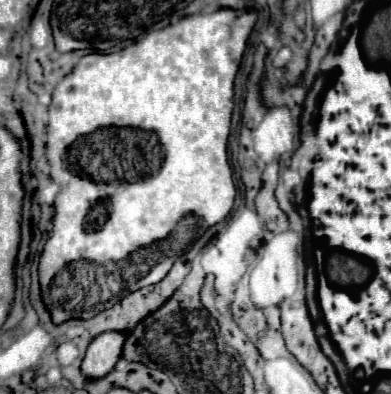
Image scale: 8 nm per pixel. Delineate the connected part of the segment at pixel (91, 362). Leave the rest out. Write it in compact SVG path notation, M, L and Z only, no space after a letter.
M110 330L110 332L94 338L90 342L84 362L82 362L82 374L88 378L106 376L120 360L124 342L126 342L126 336L116 330Z

